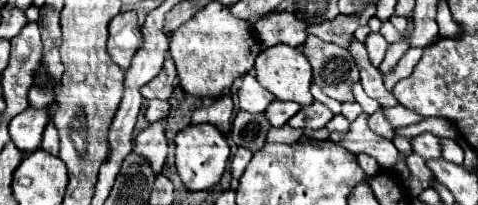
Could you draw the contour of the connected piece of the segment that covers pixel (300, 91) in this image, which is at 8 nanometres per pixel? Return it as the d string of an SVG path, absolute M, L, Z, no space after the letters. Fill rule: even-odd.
M287 44L265 48L255 60L257 80L277 100L293 100L301 106L313 102L309 92L311 64L307 58Z

